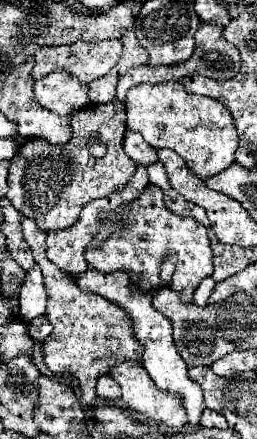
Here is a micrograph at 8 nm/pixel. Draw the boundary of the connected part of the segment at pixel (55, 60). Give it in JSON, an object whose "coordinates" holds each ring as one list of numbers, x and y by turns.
{"coordinates":[[110,39,110,41,76,41,72,45,40,47,36,51,36,65,34,65,30,75,32,75,32,79,42,79,42,77,46,77,52,71,66,69,74,77,78,77,84,85,88,85,94,79,106,75,114,67,114,63,120,59,120,51,122,51,122,41,120,39]]}

